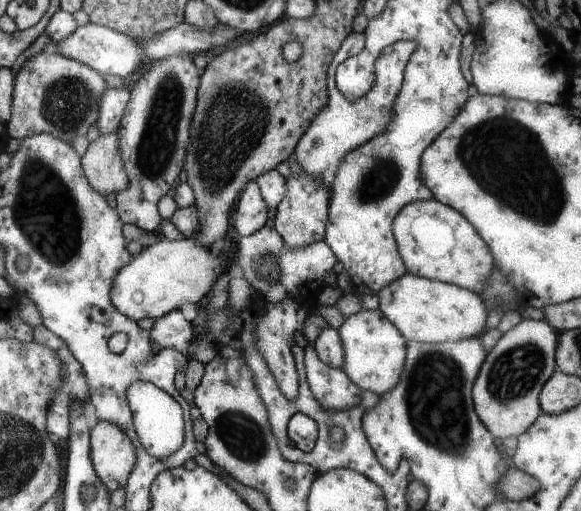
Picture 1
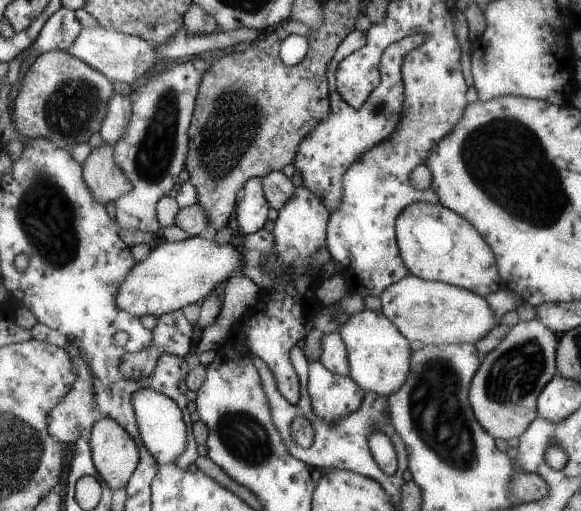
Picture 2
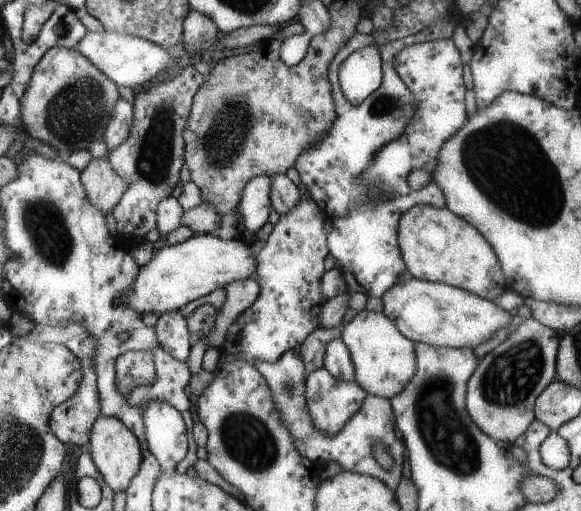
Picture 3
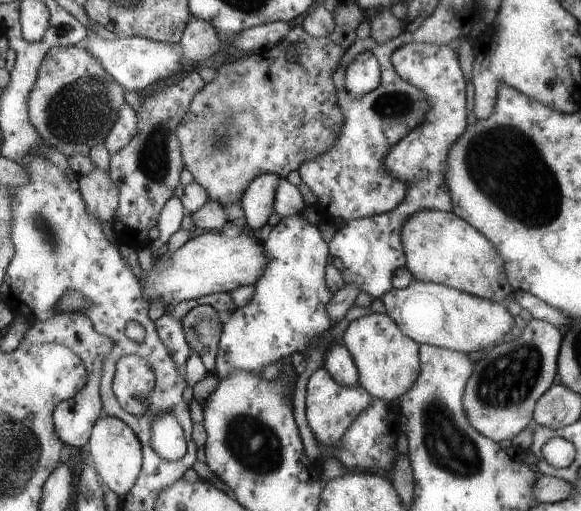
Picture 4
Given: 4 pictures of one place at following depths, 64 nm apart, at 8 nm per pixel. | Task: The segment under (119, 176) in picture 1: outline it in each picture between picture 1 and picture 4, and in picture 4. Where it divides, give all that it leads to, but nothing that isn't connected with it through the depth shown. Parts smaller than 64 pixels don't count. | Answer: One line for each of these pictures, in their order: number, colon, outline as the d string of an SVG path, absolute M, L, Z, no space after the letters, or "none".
2: M109 142L95 148L83 166L85 182L93 190L93 196L97 196L97 200L103 204L117 204L123 194L133 190L129 176L117 164L117 146L111 146Z
3: M93 158L89 168L83 170L83 184L89 192L91 204L95 204L99 210L105 210L105 214L115 212L117 204L121 198L125 198L125 192L131 186L131 182L117 174L109 158Z
4: M95 168L91 174L81 176L79 180L89 212L101 222L113 222L117 208L121 206L121 186L113 180L111 172Z

